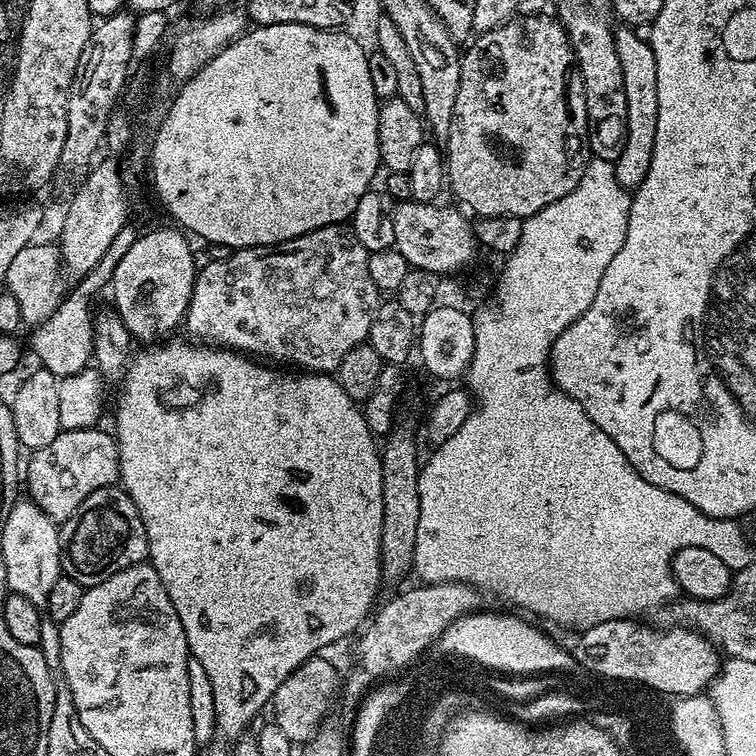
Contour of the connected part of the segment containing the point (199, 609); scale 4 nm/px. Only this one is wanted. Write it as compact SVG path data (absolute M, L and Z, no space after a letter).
M174 339L145 347L145 352L137 351L123 378L124 393L116 404L114 427L116 445L120 451L119 483L134 506L138 506L138 514L142 514L148 535L148 560L152 568L158 570L158 578L162 578L166 594L170 594L170 602L174 602L174 610L178 610L182 630L186 630L191 659L197 660L205 668L206 678L210 678L216 711L215 735L227 742L235 742L239 736L245 735L247 728L244 727L263 708L265 711L278 686L282 686L282 682L286 682L286 678L290 678L302 662L328 650L324 648L331 644L346 639L369 619L382 581L382 452L372 431L366 426L361 405L348 397L335 375L310 372L283 376L275 372L280 370L247 354L205 346L187 339Z

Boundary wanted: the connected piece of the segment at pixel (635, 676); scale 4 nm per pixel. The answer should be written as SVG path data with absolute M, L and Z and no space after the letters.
M632 618L622 620L611 620L596 624L592 628L585 628L579 633L574 647L576 660L583 666L585 671L597 676L609 676L612 680L637 680L656 692L669 692L672 698L682 696L701 695L716 679L721 671L721 653L715 644L694 628L683 626L671 626L665 632L659 632L656 628L647 628L644 624L635 624L637 621Z

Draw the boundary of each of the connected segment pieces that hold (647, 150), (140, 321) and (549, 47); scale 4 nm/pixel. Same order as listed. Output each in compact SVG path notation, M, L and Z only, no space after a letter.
M620 26L615 29L616 37L614 44L618 50L618 62L622 62L622 83L626 86L626 138L622 146L622 154L618 154L618 158L614 162L616 165L616 177L618 182L629 190L635 190L640 183L646 178L646 174L650 170L650 158L654 158L654 134L658 134L658 62L654 62L654 50L651 43L647 39L640 37L641 33L631 26Z
M175 227L172 228L158 228L150 232L145 231L141 233L141 236L136 240L136 242L131 246L128 253L120 259L120 263L116 266L116 270L113 274L112 283L110 285L110 293L114 298L114 310L118 316L122 318L123 324L126 326L127 330L131 335L142 344L154 344L162 339L165 339L179 323L180 325L185 321L188 312L189 300L192 297L193 292L193 282L196 278L196 273L198 271L198 264L194 262L194 256L190 248L189 242L182 236L184 235L179 229Z
M548 14L521 15L494 30L477 35L476 44L469 43L463 53L461 62L461 82L458 87L458 98L455 99L453 121L446 145L446 184L461 200L465 209L473 208L477 217L486 216L519 216L527 218L538 214L546 206L556 204L558 198L566 198L574 186L580 184L584 167L590 159L588 146L588 111L584 97L584 83L580 77L580 69L576 66L576 56L572 53L572 43L568 40L568 29L563 23L551 20Z

